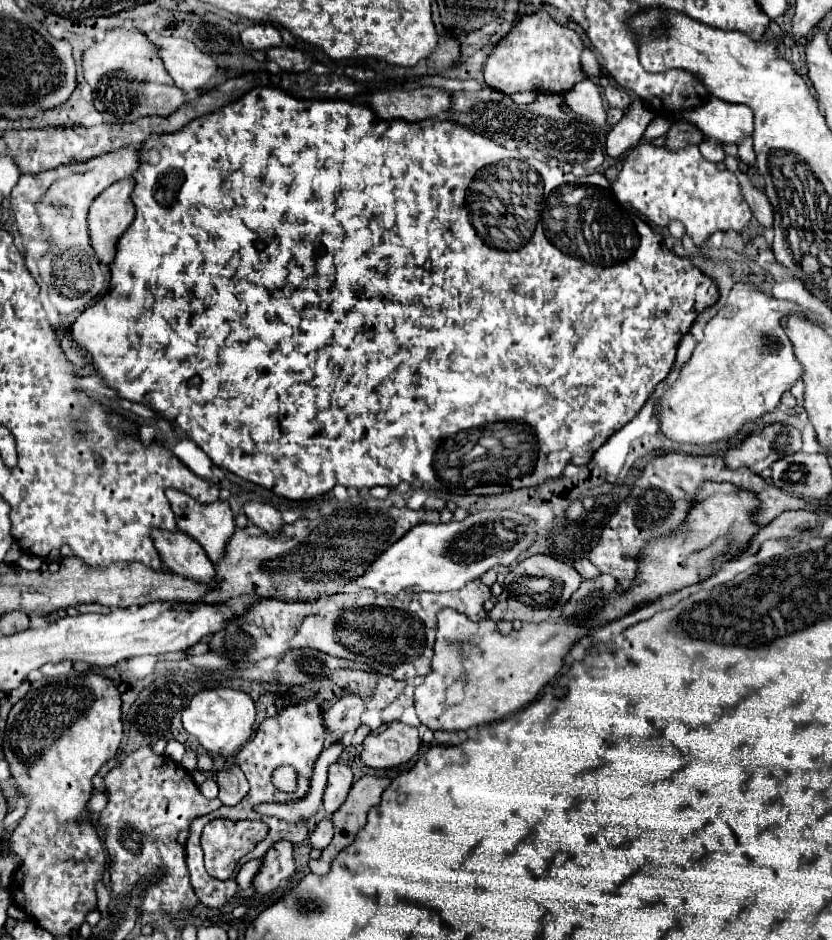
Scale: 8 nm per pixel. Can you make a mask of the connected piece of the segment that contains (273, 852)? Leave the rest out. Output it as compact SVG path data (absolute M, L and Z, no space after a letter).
M276 841L262 857L262 865L252 881L252 887L266 895L272 893L282 879L294 873L294 857L290 841Z

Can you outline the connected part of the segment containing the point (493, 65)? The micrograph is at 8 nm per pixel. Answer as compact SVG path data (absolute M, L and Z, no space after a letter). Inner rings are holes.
M538 9L532 15L522 15L510 33L494 45L484 65L484 81L488 87L506 95L526 89L536 93L566 93L586 79L580 69L582 47L576 31L564 29L544 9Z

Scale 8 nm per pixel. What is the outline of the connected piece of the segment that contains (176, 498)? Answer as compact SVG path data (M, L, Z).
M166 489L166 497L170 501L170 507L174 511L176 517L176 525L180 531L184 531L186 535L190 535L194 541L198 541L202 545L202 549L206 551L206 555L210 557L212 563L218 563L224 555L224 547L228 543L228 539L232 537L236 525L234 525L234 515L230 511L228 501L214 501L214 503L200 503L196 499L192 499L190 495L178 491L178 489Z

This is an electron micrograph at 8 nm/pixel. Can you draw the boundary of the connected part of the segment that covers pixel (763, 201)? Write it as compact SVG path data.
M738 171L738 183L740 183L740 191L742 191L746 203L750 205L754 217L758 219L758 223L762 227L772 227L772 221L774 221L772 215L774 213L772 213L772 205L770 205L768 197L764 195L764 191L756 189L752 185L752 181L748 179L748 175L746 173L740 173L740 171Z

